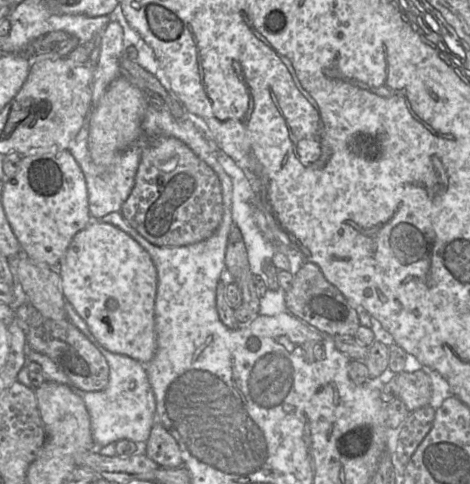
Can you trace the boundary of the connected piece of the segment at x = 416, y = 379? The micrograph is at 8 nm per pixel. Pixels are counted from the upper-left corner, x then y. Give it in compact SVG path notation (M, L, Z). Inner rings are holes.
M424 370L403 371L398 374L398 395L409 412L430 404L431 380Z

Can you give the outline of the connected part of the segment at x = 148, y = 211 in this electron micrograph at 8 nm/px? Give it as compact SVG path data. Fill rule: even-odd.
M158 137L143 151L134 187L120 212L152 244L161 247L195 244L211 237L222 221L220 180L184 142L174 137Z

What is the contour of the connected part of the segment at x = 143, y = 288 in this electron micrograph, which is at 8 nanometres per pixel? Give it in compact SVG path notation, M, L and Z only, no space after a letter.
M93 219L78 232L58 266L64 297L107 350L148 364L157 349L157 270L150 254L120 228Z

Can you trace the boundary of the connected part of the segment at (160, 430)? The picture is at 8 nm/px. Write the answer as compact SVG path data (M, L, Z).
M156 421L147 440L146 455L159 467L178 468L183 466L181 451L175 438Z

